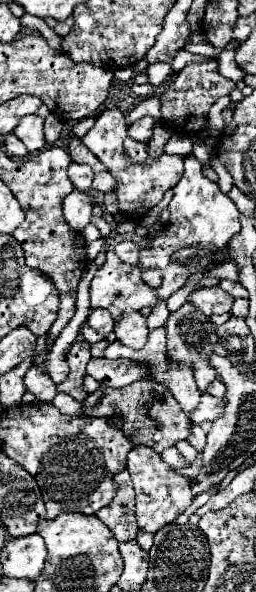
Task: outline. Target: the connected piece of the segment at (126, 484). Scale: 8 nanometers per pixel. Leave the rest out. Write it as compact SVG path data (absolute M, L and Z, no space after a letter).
M122 471L116 475L118 493L112 503L96 513L96 517L114 533L118 541L132 541L138 533L136 515L134 515L134 489L130 473Z

